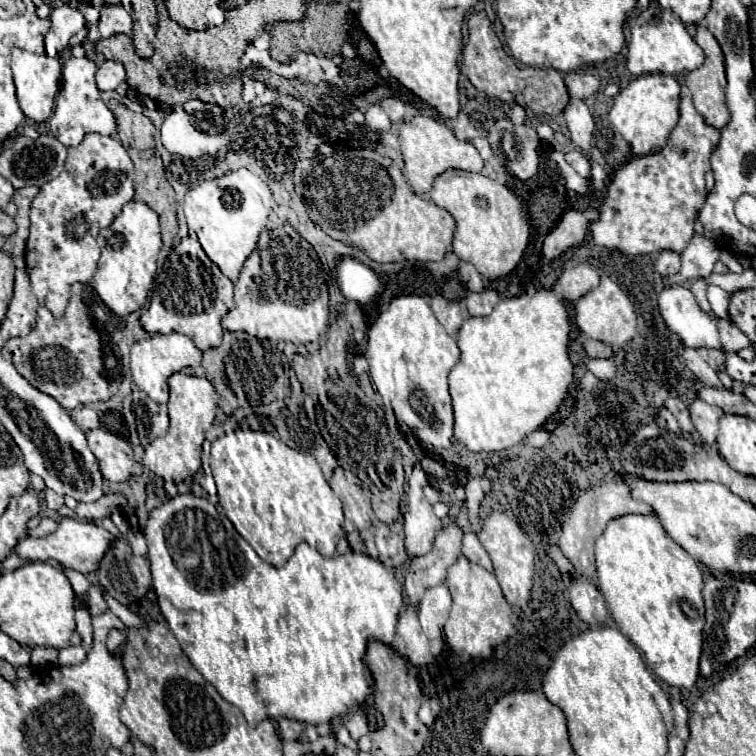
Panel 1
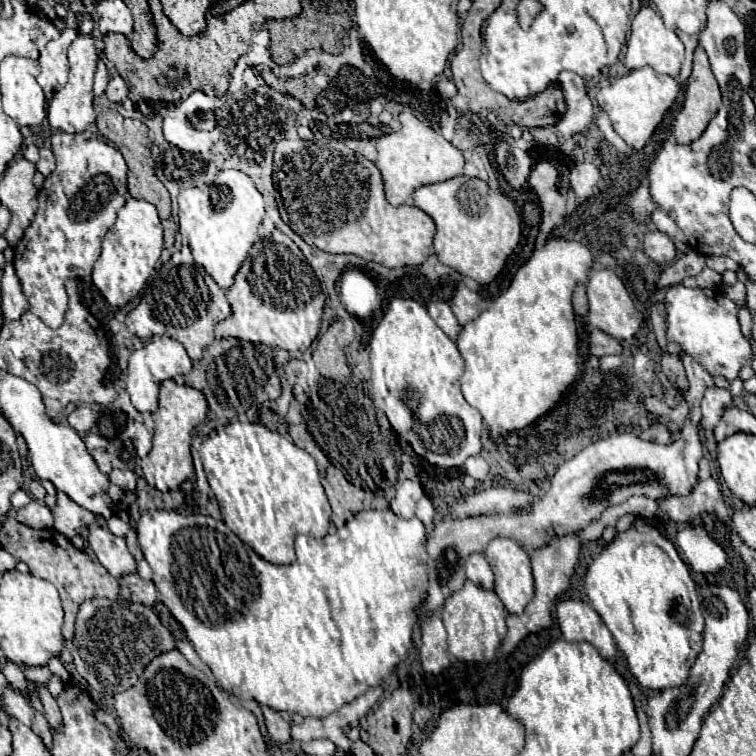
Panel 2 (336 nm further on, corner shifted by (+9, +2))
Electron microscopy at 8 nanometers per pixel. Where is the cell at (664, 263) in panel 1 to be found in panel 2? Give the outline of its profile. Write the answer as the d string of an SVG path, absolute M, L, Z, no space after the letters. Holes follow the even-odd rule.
M648 232L644 238L644 252L656 262L656 264L672 264L676 260L676 246L664 232Z

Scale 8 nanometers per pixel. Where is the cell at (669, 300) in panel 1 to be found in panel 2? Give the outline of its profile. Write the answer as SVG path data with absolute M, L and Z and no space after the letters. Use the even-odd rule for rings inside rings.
M676 284L666 290L666 312L668 312L668 350L684 350L686 354L698 358L710 374L720 374L728 380L734 380L742 366L750 364L752 348L750 342L742 336L738 324L736 304L726 298L720 290L702 290L686 288Z

